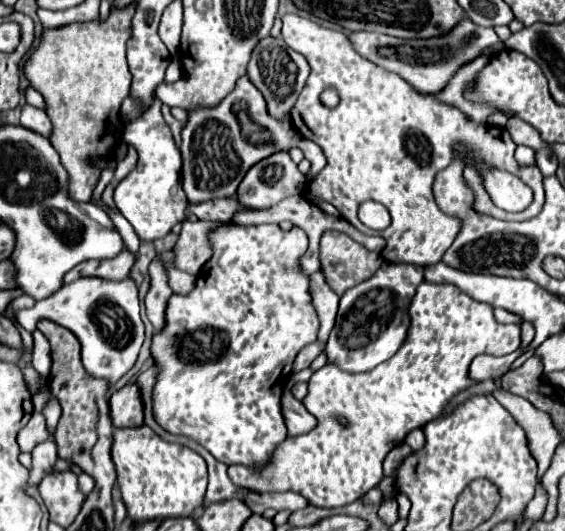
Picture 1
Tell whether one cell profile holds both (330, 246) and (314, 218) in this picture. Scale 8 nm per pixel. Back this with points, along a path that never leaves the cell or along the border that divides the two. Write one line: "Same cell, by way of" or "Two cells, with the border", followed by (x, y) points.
Two cells, with the border (320, 270), (320, 240), (327, 231), (338, 231), (347, 234), (353, 241), (363, 245), (365, 249), (382, 254)

